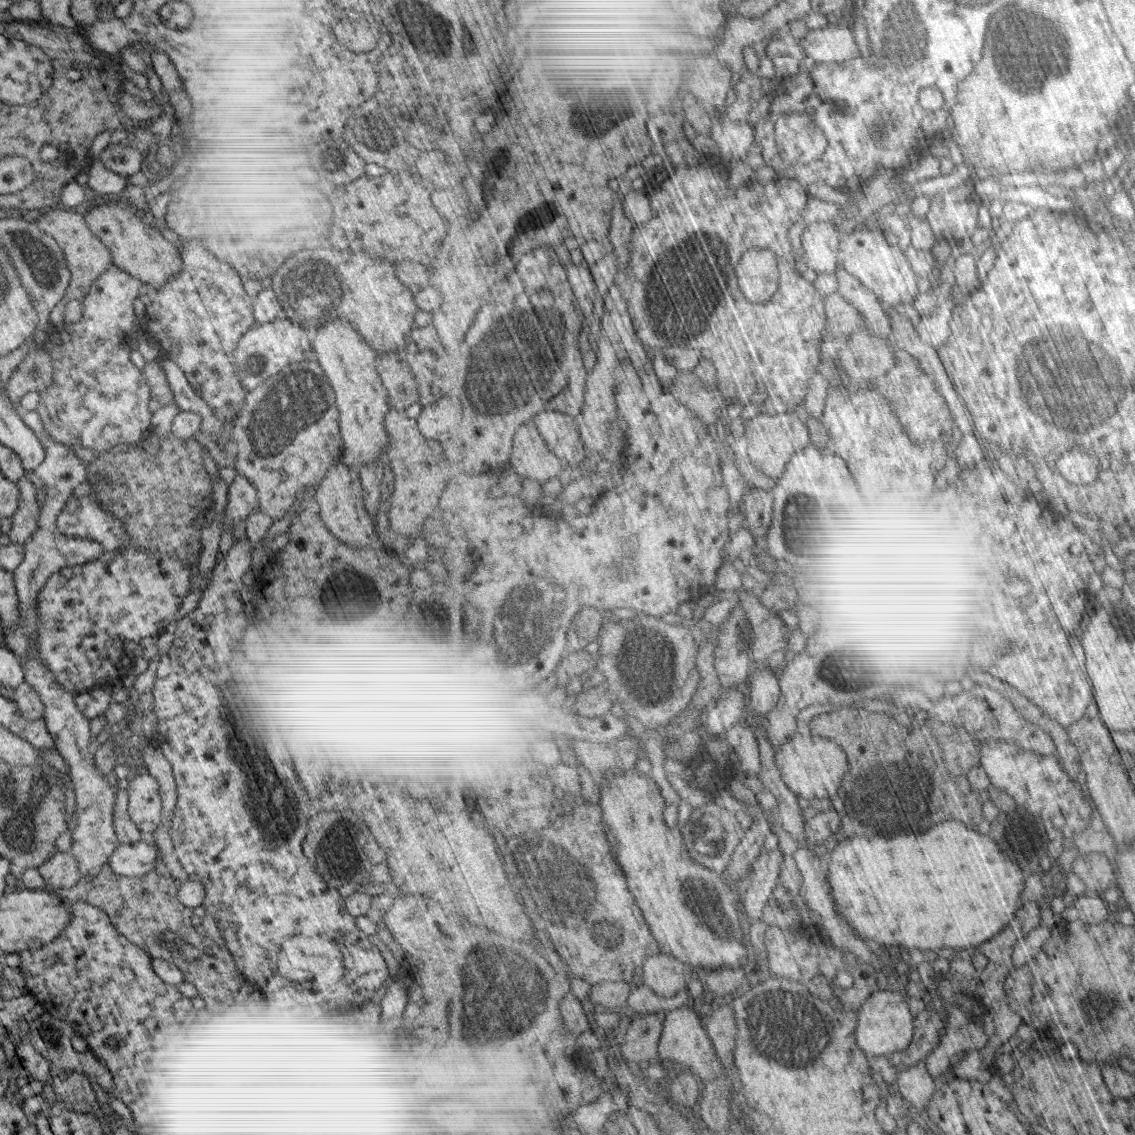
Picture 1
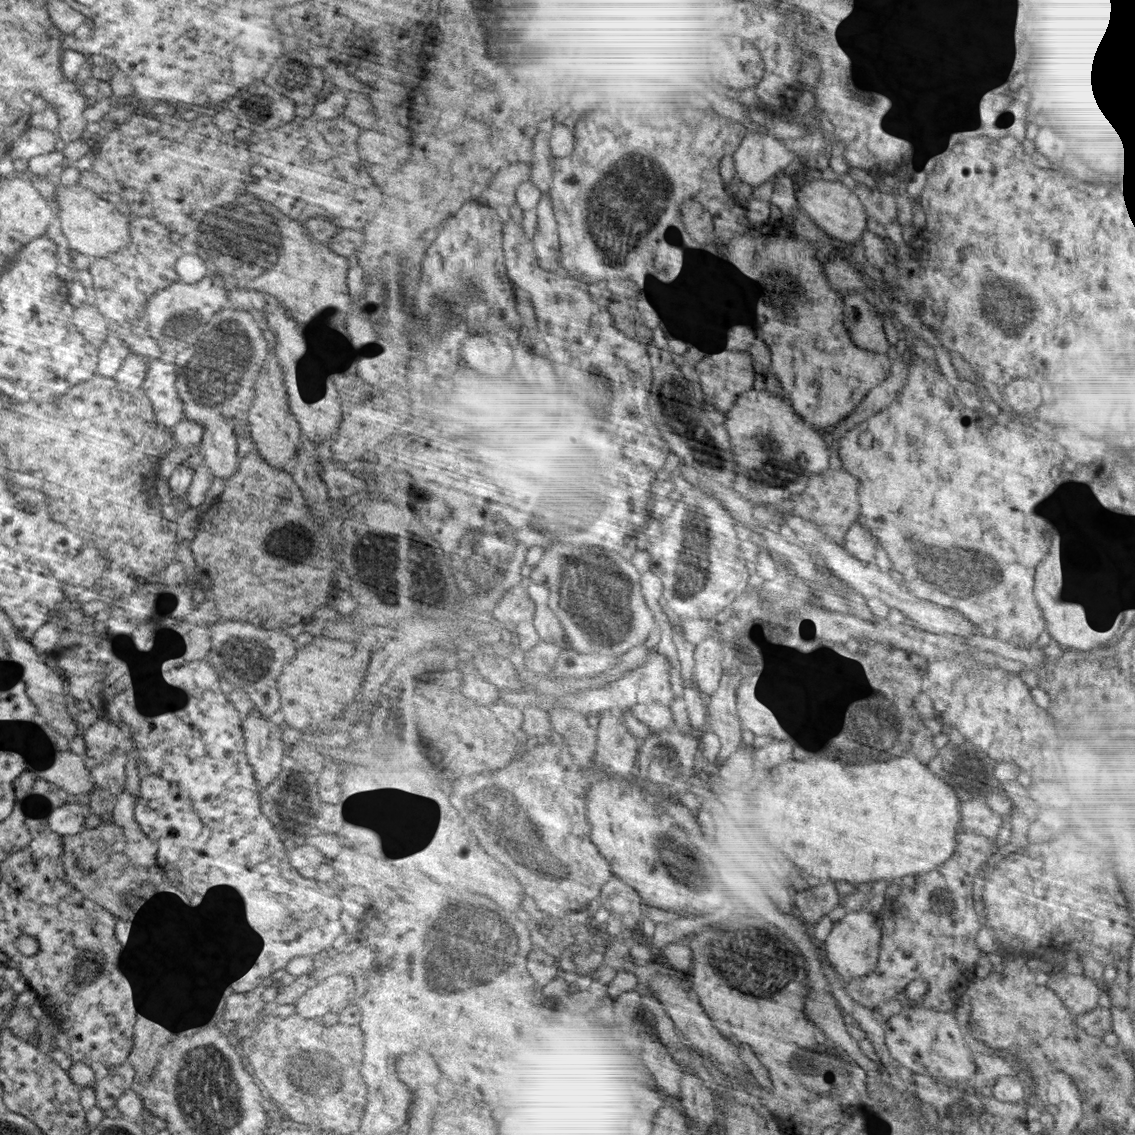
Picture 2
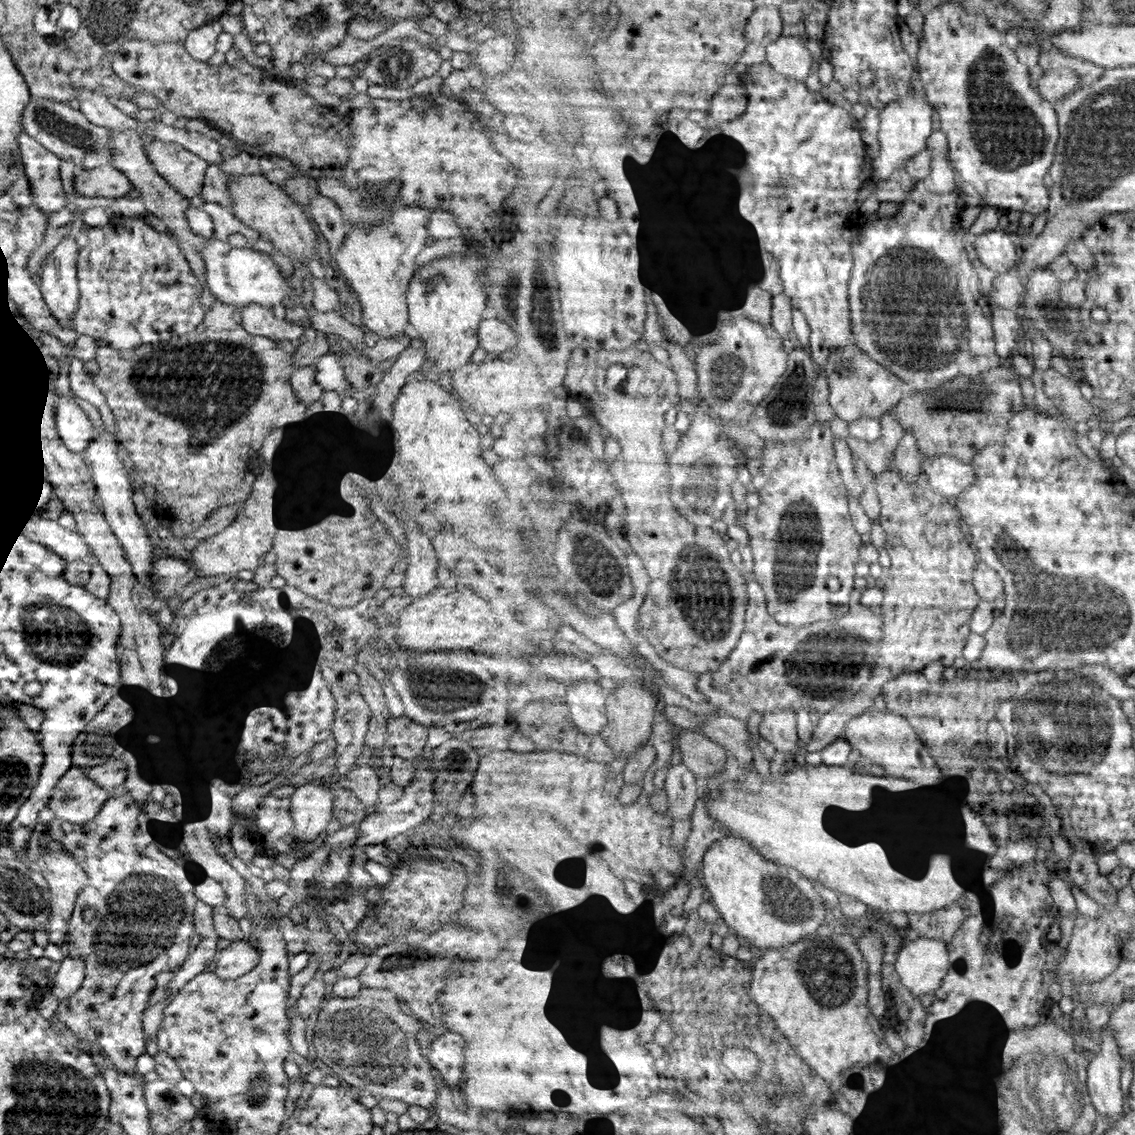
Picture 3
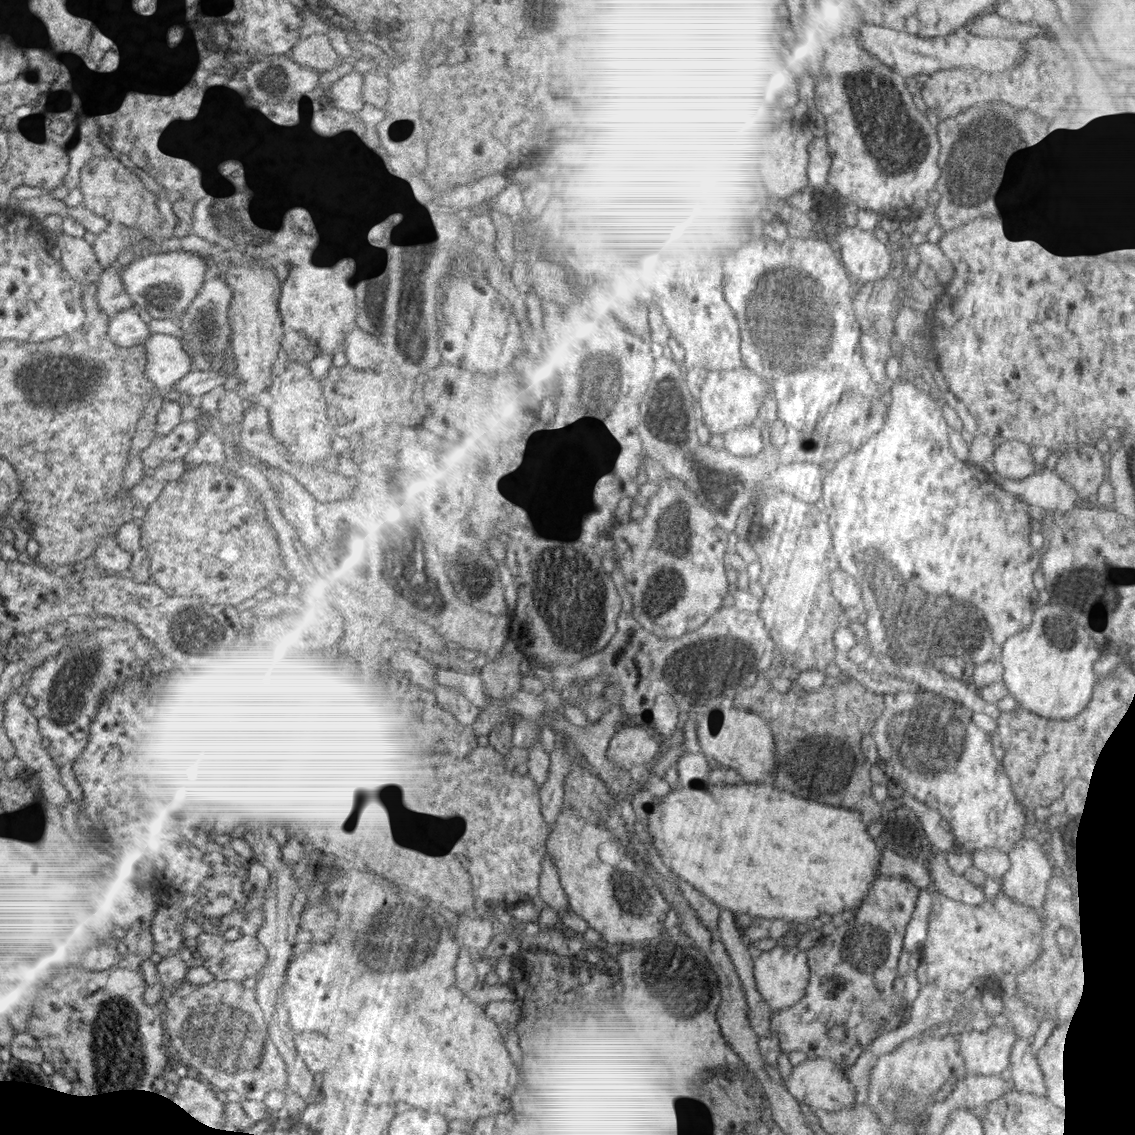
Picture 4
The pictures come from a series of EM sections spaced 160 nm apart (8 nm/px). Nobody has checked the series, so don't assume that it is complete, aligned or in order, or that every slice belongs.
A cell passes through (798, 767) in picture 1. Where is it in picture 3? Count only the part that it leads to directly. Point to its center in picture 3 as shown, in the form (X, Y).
(887, 737)

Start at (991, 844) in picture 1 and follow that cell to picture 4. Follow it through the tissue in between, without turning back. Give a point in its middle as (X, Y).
(763, 851)

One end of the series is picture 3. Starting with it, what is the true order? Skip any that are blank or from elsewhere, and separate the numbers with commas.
3, 4, 2, 1

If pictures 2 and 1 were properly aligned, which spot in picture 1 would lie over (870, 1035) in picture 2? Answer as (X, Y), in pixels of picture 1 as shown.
(904, 1106)

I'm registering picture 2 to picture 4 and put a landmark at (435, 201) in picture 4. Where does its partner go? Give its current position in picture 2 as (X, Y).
(423, 203)

